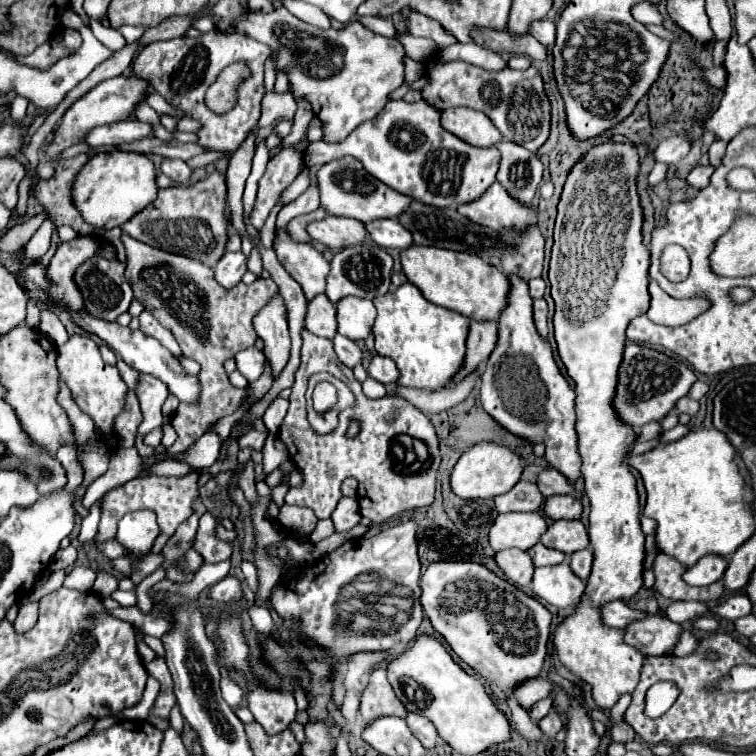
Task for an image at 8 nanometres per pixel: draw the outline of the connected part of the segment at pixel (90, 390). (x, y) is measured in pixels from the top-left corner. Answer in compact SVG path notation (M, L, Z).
M71 336L67 344L63 344L59 348L59 356L57 356L57 366L61 372L63 382L69 386L71 396L75 400L75 404L87 414L91 416L91 420L95 422L95 430L99 434L99 442L107 448L107 450L115 450L119 448L119 436L115 432L115 418L123 412L125 408L125 394L127 394L127 384L123 382L117 366L109 366L101 360L99 354L99 346L87 338L87 336Z

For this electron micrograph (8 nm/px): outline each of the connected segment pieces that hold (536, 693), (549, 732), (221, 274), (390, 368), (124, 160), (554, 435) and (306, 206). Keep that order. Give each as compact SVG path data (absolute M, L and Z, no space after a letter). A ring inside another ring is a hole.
M537 676L537 678L529 678L529 680L523 680L521 684L517 684L513 690L513 696L517 698L517 702L523 708L529 710L537 700L551 696L551 692L553 692L553 684L541 676Z
M551 710L541 722L539 722L539 728L543 730L543 734L547 738L555 738L555 734L563 728L563 720L559 718L559 714L555 710Z
M227 252L223 260L219 260L219 264L213 268L213 272L215 280L223 288L235 288L241 282L243 274L247 272L247 260L243 252Z
M373 356L367 372L371 378L379 380L385 386L395 384L399 380L399 368L395 366L395 362L391 358L385 358L385 356Z
M117 150L101 152L93 156L75 178L75 206L79 206L81 216L97 228L121 226L147 208L147 204L155 202L159 190L155 176L155 164L145 154Z
M517 276L509 278L511 304L503 310L497 346L491 352L487 368L481 376L481 404L509 432L529 440L531 444L543 442L547 446L547 462L575 482L581 474L581 456L575 432L575 392L561 374L549 342L535 330L527 282Z
M311 184L299 198L295 198L293 202L289 202L287 206L283 206L277 214L277 228L285 228L285 224L299 216L299 214L307 214L313 212L319 206L319 186Z

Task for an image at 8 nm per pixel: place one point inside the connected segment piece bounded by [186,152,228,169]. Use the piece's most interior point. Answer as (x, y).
(200, 160)

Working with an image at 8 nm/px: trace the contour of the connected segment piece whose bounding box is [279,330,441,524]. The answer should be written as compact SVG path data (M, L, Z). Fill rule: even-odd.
M303 330L303 348L301 348L301 366L295 374L293 394L289 398L291 406L279 428L279 438L287 444L289 458L297 464L303 474L301 488L289 488L285 502L295 506L307 506L315 512L317 518L331 518L337 502L341 500L341 482L345 478L355 478L359 482L357 500L361 506L361 516L379 524L399 512L411 508L423 508L433 502L437 470L441 464L439 438L431 420L399 396L385 396L379 400L369 400L361 392L361 384L353 376L353 370L339 362L333 350L333 342L319 338L309 330ZM315 372L329 372L349 386L355 396L351 410L339 414L339 424L329 434L317 434L307 420L305 410L305 390L307 380ZM357 418L361 422L361 432L355 438L349 438L347 422Z

